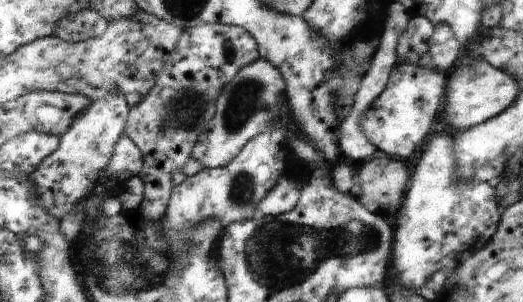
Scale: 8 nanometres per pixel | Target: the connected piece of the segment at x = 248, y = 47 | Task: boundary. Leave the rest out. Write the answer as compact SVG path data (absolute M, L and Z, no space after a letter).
M202 23L181 33L177 47L154 78L150 94L144 96L137 107L129 110L128 126L125 130L125 134L132 138L143 156L143 165L137 175L143 182L143 199L139 211L146 222L161 222L165 218L169 199L175 189L172 174L176 170L182 170L191 158L193 148L200 142L200 136L204 134L217 112L217 99L220 98L221 92L241 68L256 63L259 58L260 46L256 38L247 29L238 26Z

